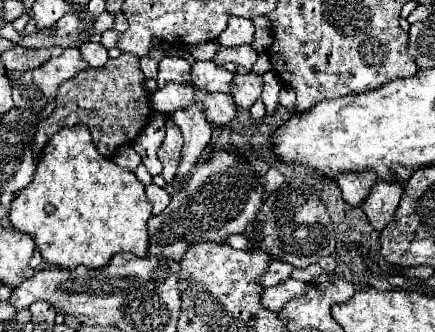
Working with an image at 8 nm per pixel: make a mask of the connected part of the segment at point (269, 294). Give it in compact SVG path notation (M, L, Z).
M288 278L288 282L282 282L280 286L266 288L264 294L262 294L262 304L264 304L268 310L280 312L290 300L304 296L304 294L306 294L306 288L308 288L306 282Z

